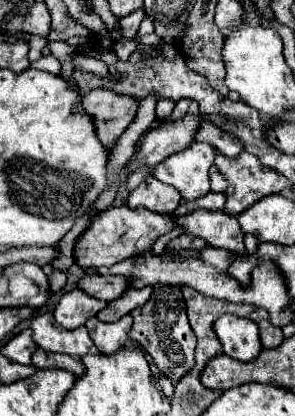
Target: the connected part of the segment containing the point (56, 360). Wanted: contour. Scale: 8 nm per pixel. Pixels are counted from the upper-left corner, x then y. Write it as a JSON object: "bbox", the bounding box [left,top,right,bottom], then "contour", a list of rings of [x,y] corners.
{"bbox":[32,350,86,376],"contour":[[[36,350],[36,354],[32,356],[32,364],[38,370],[46,370],[46,368],[62,368],[72,372],[74,376],[82,376],[86,372],[84,364],[72,356],[66,354],[54,354],[54,352],[44,352],[44,350]]]}

